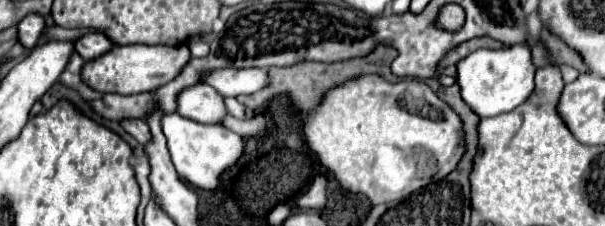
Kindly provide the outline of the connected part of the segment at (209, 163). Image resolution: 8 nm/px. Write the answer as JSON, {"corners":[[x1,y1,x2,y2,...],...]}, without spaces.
{"corners":[[164,114,162,116,162,132,168,140,168,150,172,164,178,172,178,176,192,186,214,190,218,188,218,176,242,156,242,138,230,130,226,130,222,124,200,124,190,118,178,116,178,114]]}

